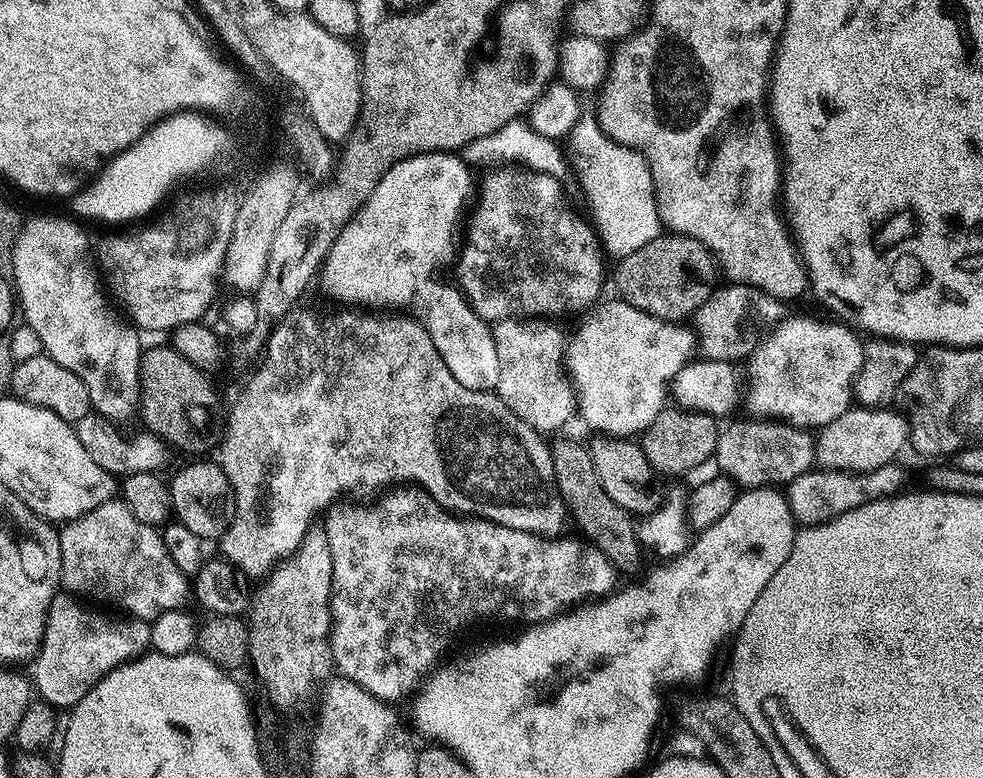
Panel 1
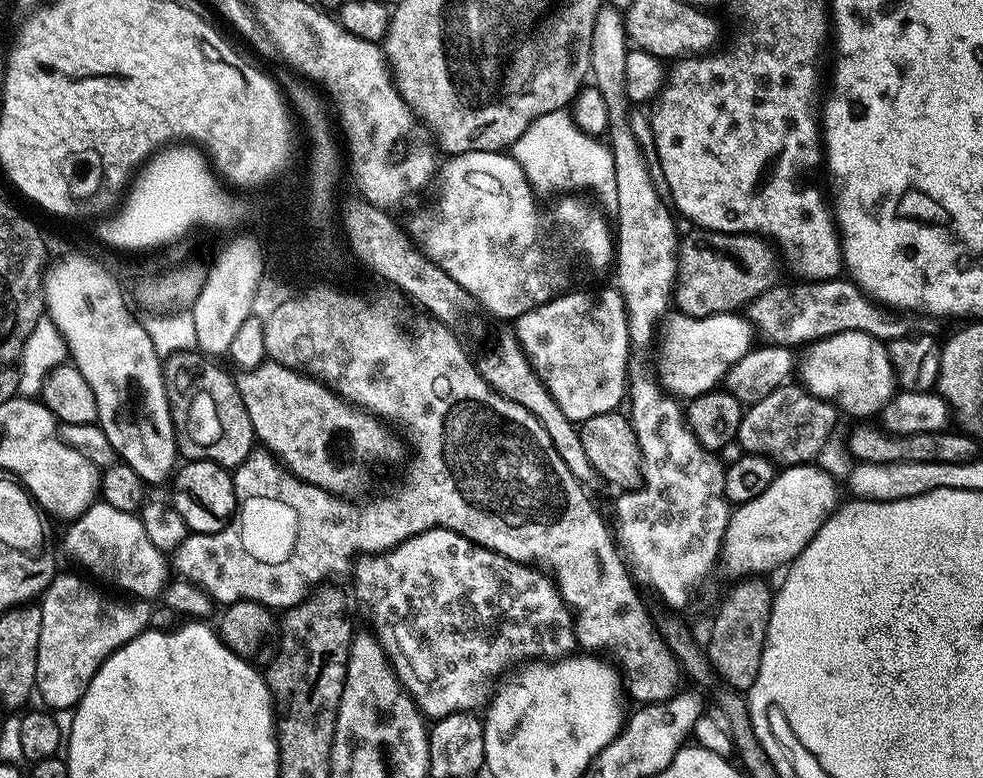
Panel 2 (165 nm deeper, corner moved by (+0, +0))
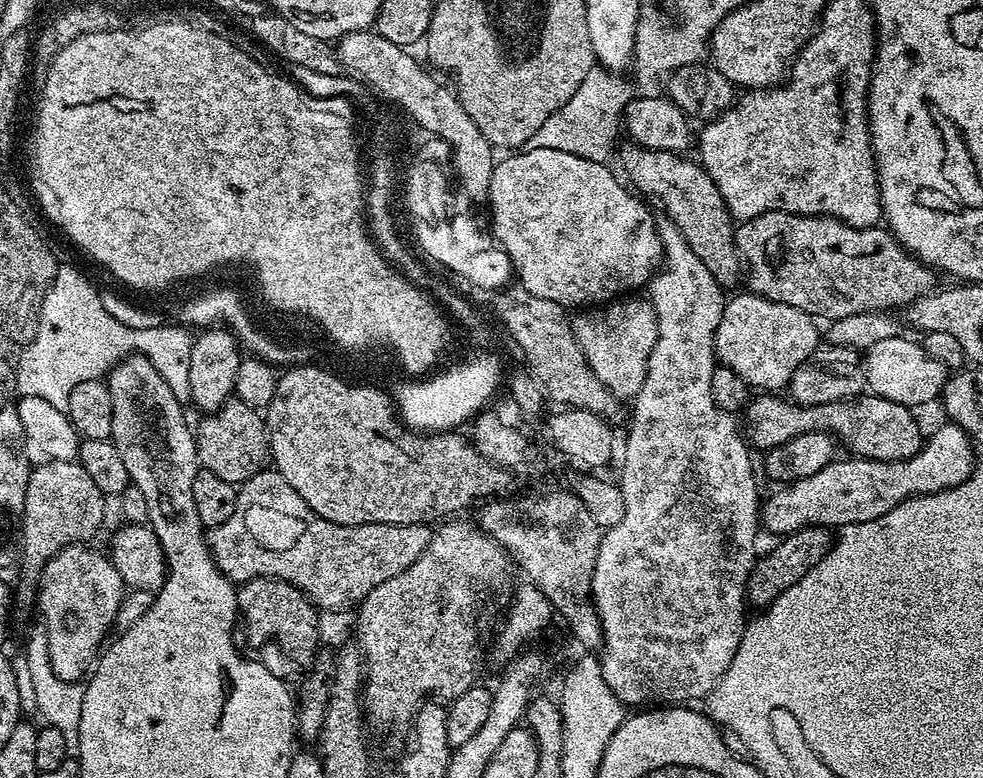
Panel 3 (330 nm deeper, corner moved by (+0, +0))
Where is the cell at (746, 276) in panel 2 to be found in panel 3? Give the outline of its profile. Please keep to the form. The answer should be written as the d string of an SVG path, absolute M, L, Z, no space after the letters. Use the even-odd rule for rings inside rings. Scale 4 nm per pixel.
M767 212L758 214L749 220L741 220L735 225L736 249L742 261L743 271L748 276L747 291L753 296L761 296L763 300L770 302L782 302L786 306L794 306L802 310L808 316L821 318L825 316L825 321L831 322L838 318L850 318L850 314L862 314L863 312L878 312L881 310L892 310L894 306L907 306L920 296L925 296L928 292L937 287L937 273L928 265L922 263L919 258L912 255L904 245L896 241L896 237L888 231L887 227L877 226L874 228L855 228L849 224L843 224L841 220L836 220L832 216L799 216L789 212Z

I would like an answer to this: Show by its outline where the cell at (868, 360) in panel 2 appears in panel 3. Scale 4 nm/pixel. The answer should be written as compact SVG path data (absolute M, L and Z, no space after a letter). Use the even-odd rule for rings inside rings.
M901 334L894 338L886 338L886 342L878 342L873 348L867 349L863 357L864 382L867 391L874 396L881 396L890 402L906 404L909 408L919 409L919 404L928 404L939 397L944 384L950 375L949 369L942 366L934 358L926 354L923 343L907 340Z

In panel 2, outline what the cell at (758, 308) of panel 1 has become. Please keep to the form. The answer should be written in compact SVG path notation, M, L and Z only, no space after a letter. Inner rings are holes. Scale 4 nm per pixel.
M837 278L835 280L814 280L811 282L796 282L793 288L787 288L787 283L780 283L771 288L758 298L752 300L746 309L747 319L752 321L752 327L757 333L760 332L765 337L765 341L773 344L783 344L785 346L797 346L796 344L809 345L817 340L825 340L828 336L842 334L843 332L861 332L870 334L874 338L885 342L897 340L909 335L913 331L911 315L886 304L873 300L857 284L853 284L851 279Z

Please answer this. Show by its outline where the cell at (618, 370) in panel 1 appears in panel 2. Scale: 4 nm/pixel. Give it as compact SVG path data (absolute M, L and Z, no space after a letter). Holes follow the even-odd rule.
M734 312L713 316L672 314L663 321L664 353L658 360L658 379L678 398L701 396L723 381L728 371L754 346L752 321Z

